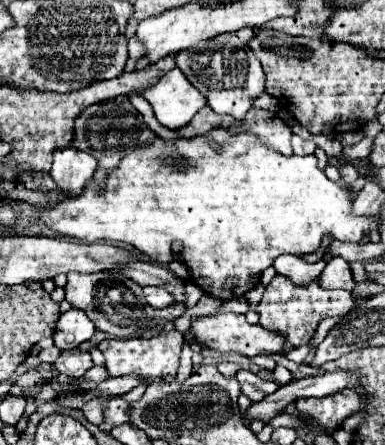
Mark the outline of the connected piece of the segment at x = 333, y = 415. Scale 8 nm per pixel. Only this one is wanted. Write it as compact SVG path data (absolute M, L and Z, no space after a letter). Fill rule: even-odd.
M344 389L322 399L298 399L296 409L300 415L310 417L326 429L338 429L346 417L364 409L364 397L356 389Z

